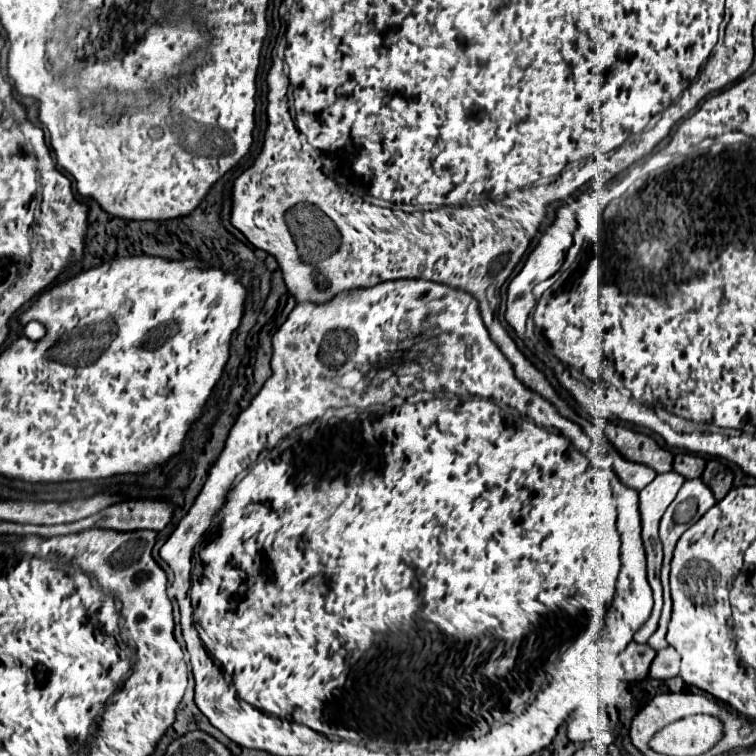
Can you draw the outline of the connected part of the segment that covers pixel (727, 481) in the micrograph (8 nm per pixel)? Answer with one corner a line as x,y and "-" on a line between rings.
709,460
705,472
701,474
703,482
713,490
715,500
721,500
727,496
727,492
733,488
733,474
727,466
723,466
717,460

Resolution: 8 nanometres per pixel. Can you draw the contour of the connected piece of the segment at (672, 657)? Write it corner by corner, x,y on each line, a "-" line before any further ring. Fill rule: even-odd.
665,648
665,650
659,650
653,664
651,664
651,672
649,676
651,678
659,678
659,680
669,680
669,678
675,678
679,674
679,652
675,648

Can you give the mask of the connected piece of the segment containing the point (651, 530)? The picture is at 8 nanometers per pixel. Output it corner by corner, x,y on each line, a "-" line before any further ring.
665,472
665,474
657,474
657,478
647,484
641,492
639,492
639,512
641,512
641,528
643,528
643,544
645,544
645,554
647,554
647,578
649,578
649,586
653,590
653,598
655,598
655,606
653,606
653,612
649,616
649,620
643,624
643,628
637,630
635,634
635,642
647,642
649,636
657,630
657,622
659,622
659,616
661,616
661,608
663,608
663,588
661,588
661,582
659,582
659,570
661,570
661,560
663,560
663,550
661,550
661,542
659,542
659,520
661,516
665,514
667,506
675,500
679,488
683,486
685,478
677,472

